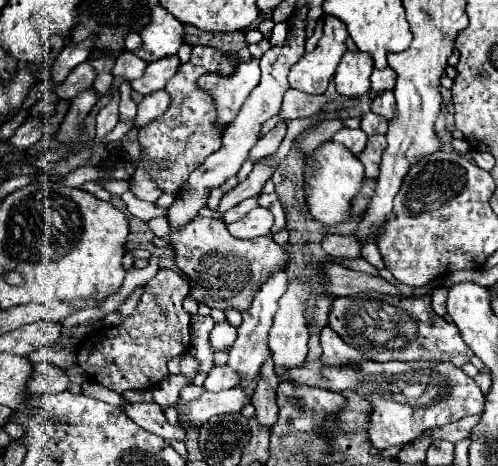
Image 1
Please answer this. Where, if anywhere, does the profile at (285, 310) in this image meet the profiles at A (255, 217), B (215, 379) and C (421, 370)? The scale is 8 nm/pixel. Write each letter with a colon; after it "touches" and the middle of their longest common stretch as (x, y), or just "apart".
A: apart
B: apart
C: touches (296, 366)

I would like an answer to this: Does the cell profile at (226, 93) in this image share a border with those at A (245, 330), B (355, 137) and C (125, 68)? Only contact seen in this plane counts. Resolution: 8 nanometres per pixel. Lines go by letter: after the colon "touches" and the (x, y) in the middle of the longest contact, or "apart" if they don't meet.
A: apart
B: apart
C: apart

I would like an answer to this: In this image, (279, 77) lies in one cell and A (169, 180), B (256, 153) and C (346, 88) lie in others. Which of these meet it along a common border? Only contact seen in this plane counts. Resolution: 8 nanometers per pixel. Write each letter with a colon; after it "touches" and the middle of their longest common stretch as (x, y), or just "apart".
A: touches (207, 156)
B: touches (252, 147)
C: apart

